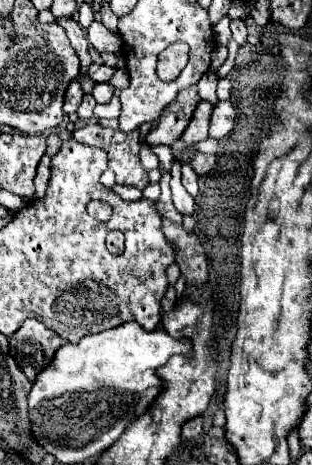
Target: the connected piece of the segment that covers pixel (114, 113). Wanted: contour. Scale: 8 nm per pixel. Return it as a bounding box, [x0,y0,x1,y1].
[93,94,121,118]

